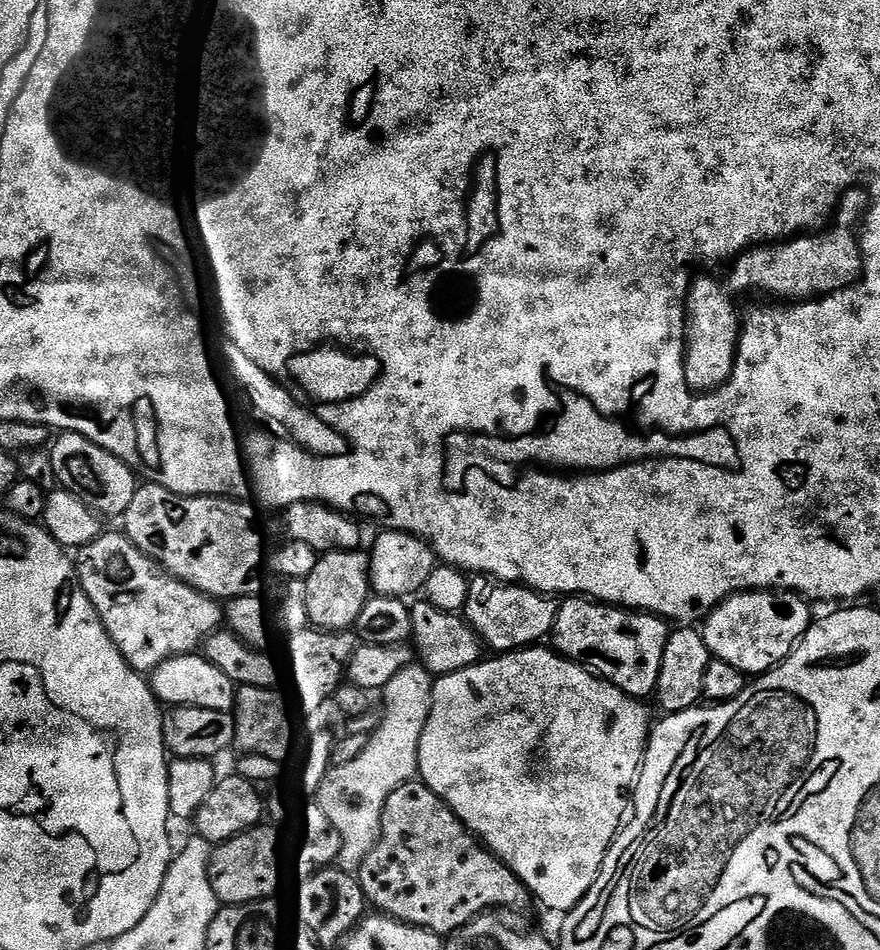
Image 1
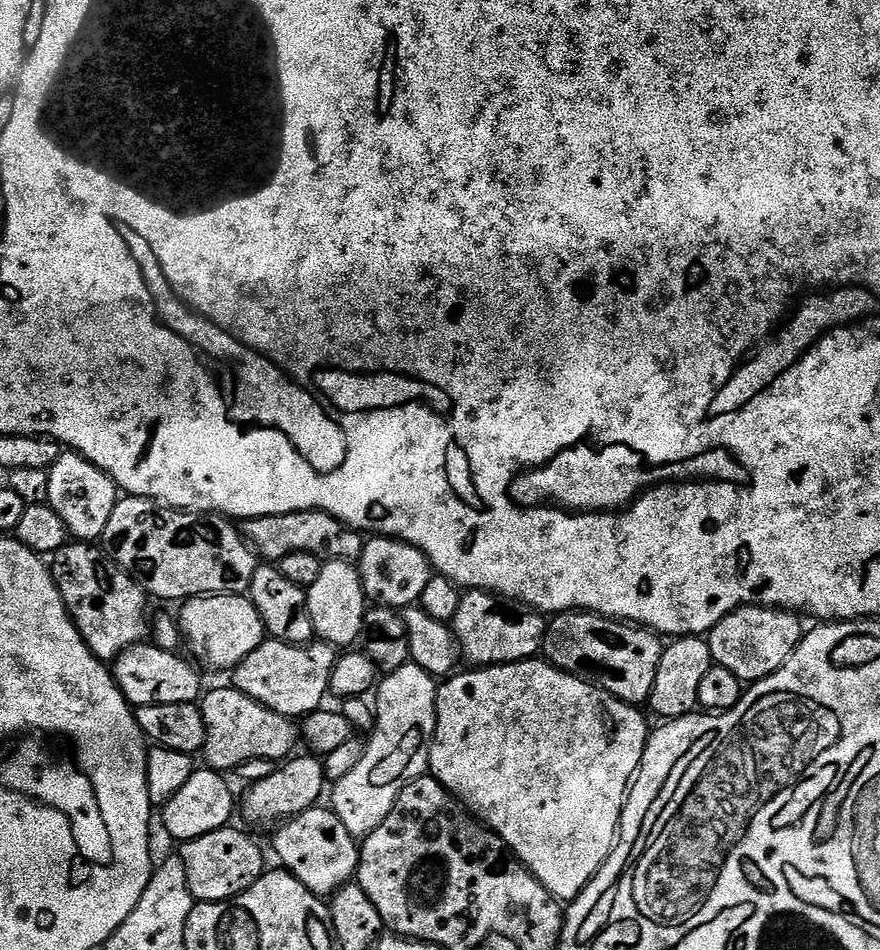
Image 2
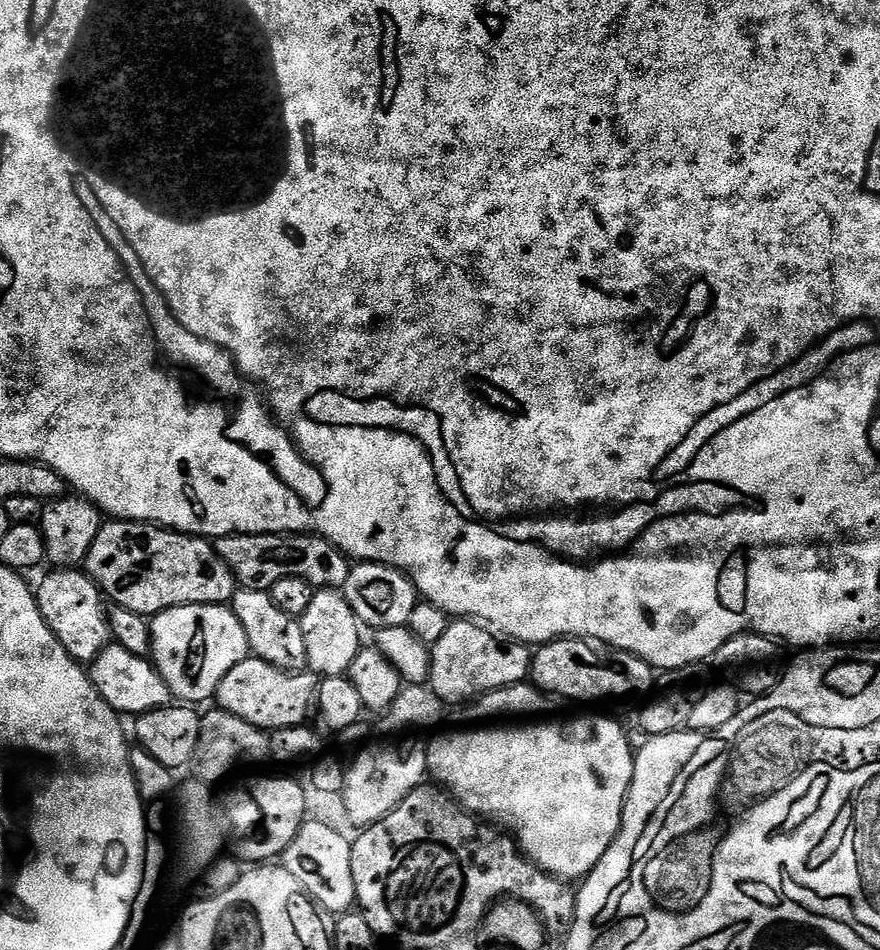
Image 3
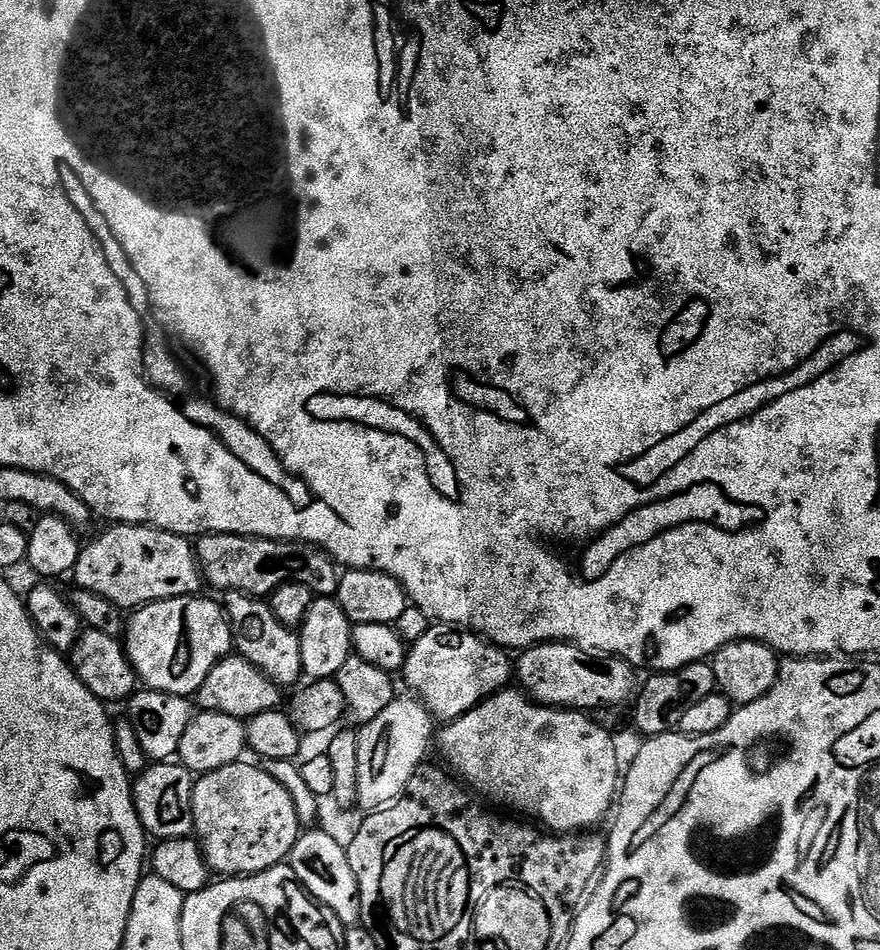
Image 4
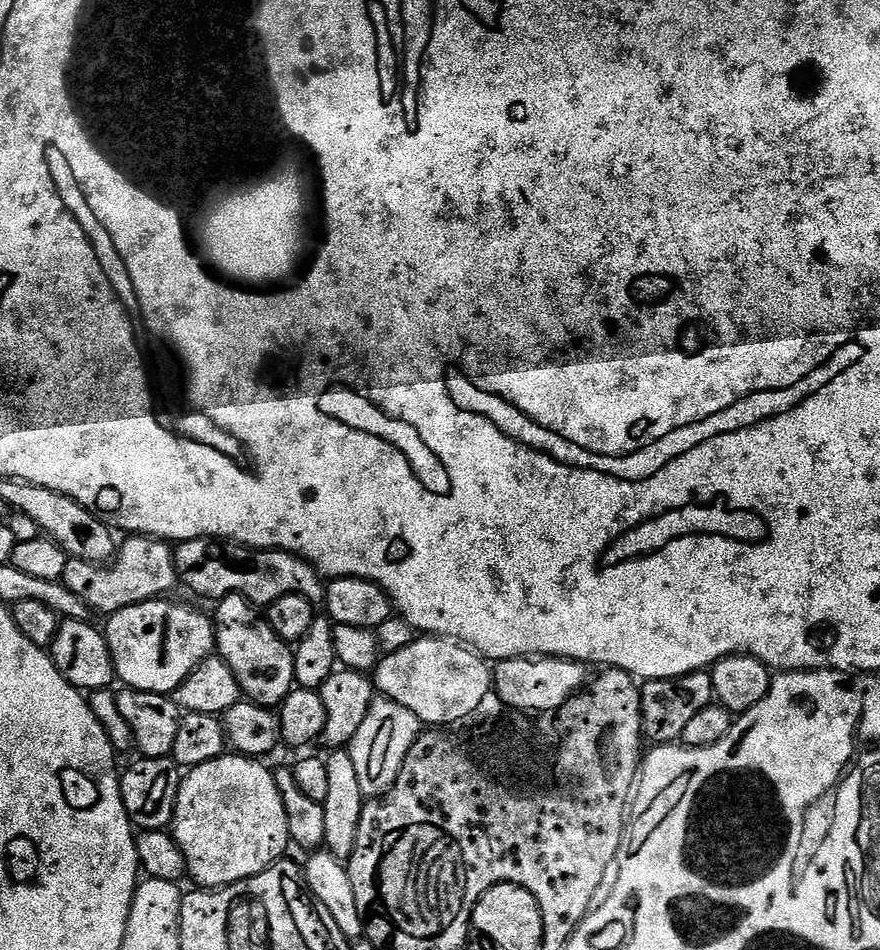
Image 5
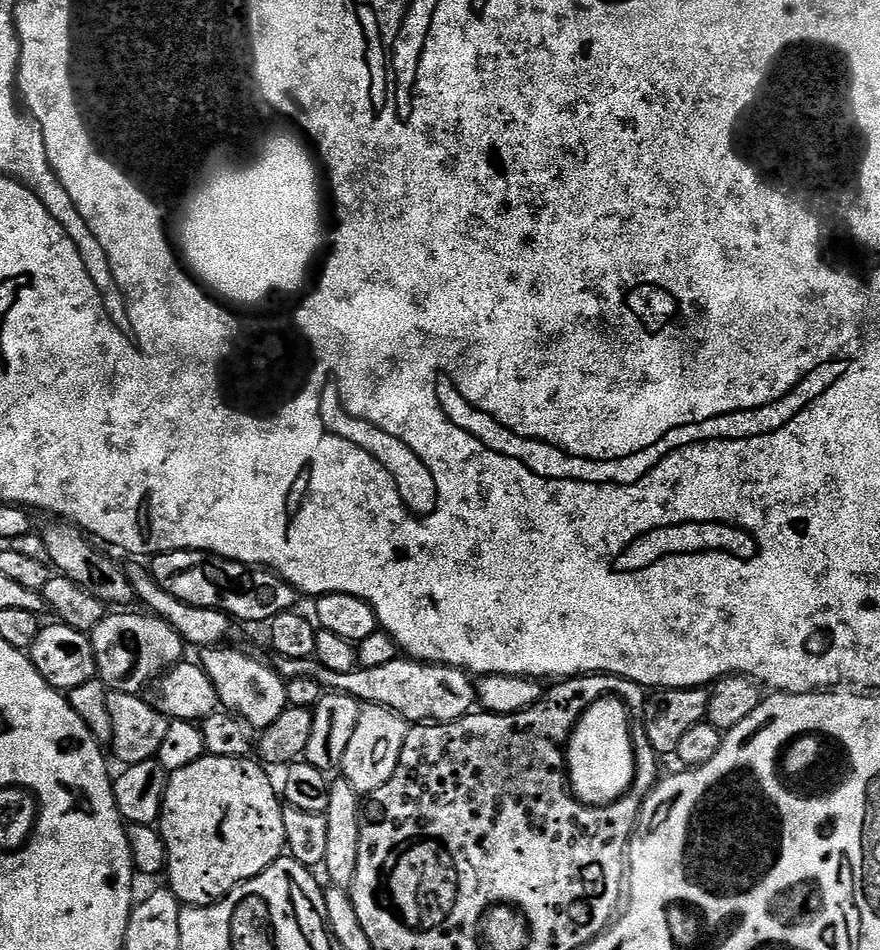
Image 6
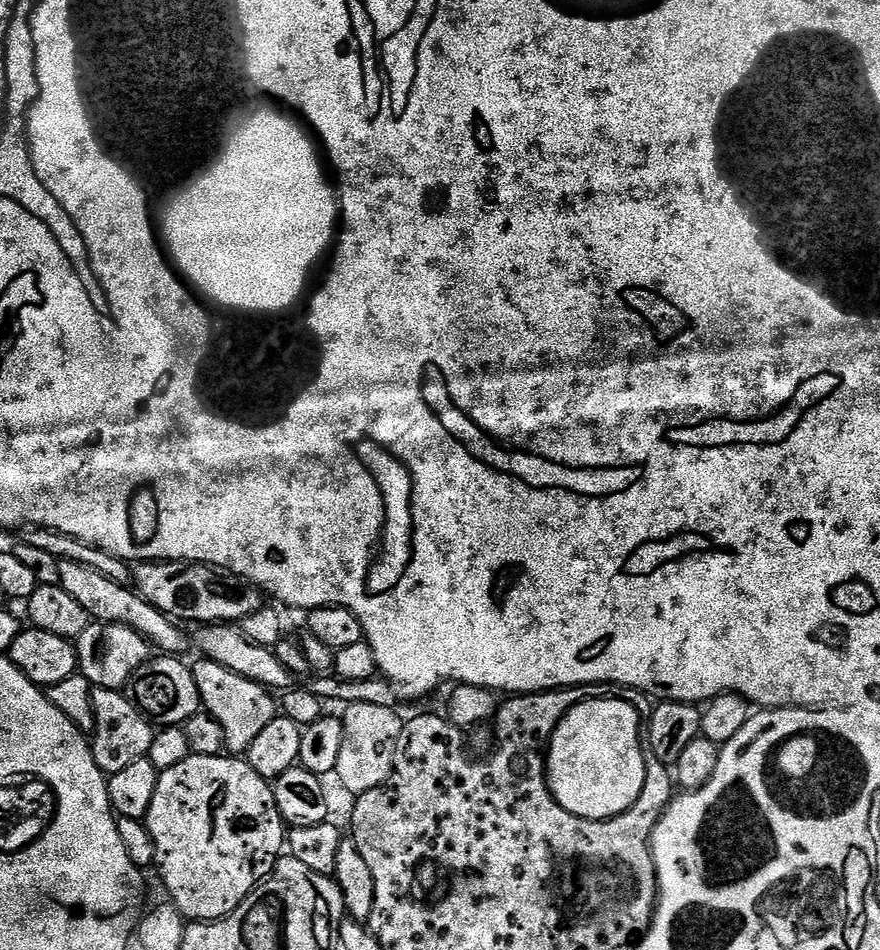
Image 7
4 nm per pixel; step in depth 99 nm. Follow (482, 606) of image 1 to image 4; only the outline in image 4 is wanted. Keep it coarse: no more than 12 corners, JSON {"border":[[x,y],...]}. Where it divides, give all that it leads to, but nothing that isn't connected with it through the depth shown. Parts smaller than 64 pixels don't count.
{"border":[[436,622],[402,677],[429,716],[451,722],[503,692],[500,645]]}

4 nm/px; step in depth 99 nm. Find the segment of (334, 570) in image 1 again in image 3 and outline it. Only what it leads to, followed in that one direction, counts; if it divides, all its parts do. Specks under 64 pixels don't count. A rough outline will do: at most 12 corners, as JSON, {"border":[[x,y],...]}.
{"border":[[313,591],[299,617],[311,671],[347,673],[362,624],[343,591]]}

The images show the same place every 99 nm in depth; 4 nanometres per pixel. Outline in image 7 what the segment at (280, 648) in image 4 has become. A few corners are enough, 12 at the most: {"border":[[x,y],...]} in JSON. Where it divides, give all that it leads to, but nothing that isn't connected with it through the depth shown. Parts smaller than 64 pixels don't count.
{"border":[[218,662],[191,665],[203,711],[229,753],[278,715],[264,685]]}

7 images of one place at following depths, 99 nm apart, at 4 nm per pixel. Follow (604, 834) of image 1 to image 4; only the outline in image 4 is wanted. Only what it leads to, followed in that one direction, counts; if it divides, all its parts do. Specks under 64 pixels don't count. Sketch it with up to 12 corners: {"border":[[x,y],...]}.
{"border":[[523,691],[439,729],[453,773],[576,834],[613,807],[611,734]]}

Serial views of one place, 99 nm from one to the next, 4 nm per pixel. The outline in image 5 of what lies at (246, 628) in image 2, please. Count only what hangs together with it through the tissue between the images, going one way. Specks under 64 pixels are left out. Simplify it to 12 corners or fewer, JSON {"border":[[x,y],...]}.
{"border":[[168,598],[107,617],[116,680],[175,693],[214,624]]}

